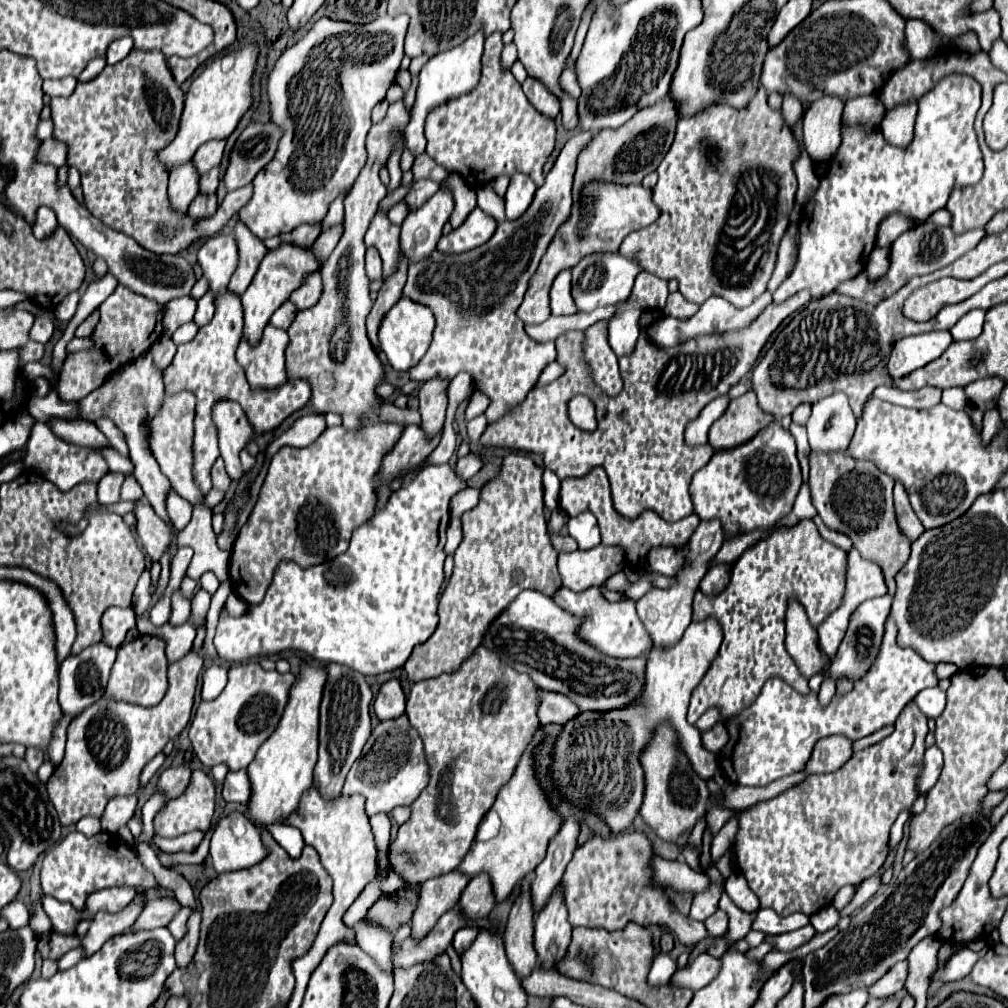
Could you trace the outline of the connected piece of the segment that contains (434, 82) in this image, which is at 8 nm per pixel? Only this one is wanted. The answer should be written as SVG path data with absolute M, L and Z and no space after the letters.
M477 32L475 36L467 38L463 44L447 50L447 52L439 52L439 56L433 56L421 70L419 74L419 86L417 86L417 98L415 104L411 108L411 118L409 124L405 128L405 144L413 154L423 154L425 152L425 120L429 116L429 112L449 100L455 100L467 92L471 92L477 84L479 84L479 76L481 76L481 56L483 56L483 32Z

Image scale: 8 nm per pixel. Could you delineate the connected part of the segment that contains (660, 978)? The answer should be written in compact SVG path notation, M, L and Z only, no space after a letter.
M660 953L652 964L653 966L651 966L651 970L649 970L647 984L649 984L651 988L657 988L657 986L669 982L669 978L671 978L673 972L675 972L677 960L670 957L668 954Z

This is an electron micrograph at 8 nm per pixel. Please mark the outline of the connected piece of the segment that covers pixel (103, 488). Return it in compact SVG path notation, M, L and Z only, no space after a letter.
M107 472L99 482L97 482L97 500L101 504L113 504L119 502L119 488L123 484L123 474L119 472Z

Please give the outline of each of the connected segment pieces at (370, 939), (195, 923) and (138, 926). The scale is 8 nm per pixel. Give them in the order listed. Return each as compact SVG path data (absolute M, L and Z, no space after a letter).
M357 922L353 928L357 932L357 944L377 962L381 970L393 972L393 964L391 964L393 936L381 926L369 922Z
M193 910L187 920L187 932L177 942L177 948L175 948L177 966L187 966L187 962L191 962L191 958L193 958L195 948L197 948L197 940L199 940L199 922L201 922L201 912Z
M161 896L161 898L155 898L151 900L141 916L137 918L135 926L131 930L151 930L151 928L159 928L159 926L167 926L175 914L181 910L183 906L179 904L177 898L173 896Z

